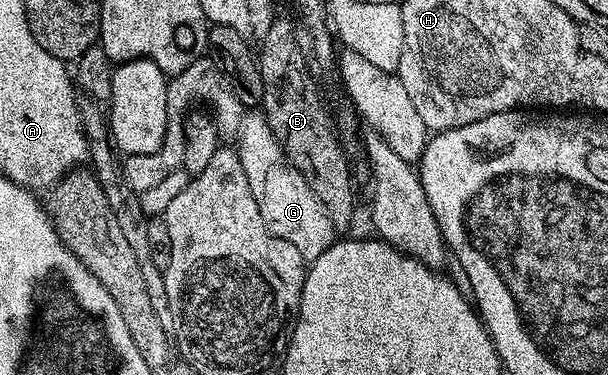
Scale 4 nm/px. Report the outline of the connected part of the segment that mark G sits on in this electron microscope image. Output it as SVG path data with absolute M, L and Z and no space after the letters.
M250 112L241 122L239 154L247 179L260 205L265 228L275 237L291 242L307 259L320 255L335 240L335 230L323 203L311 191L305 176L285 158L285 150L275 139L260 112Z

